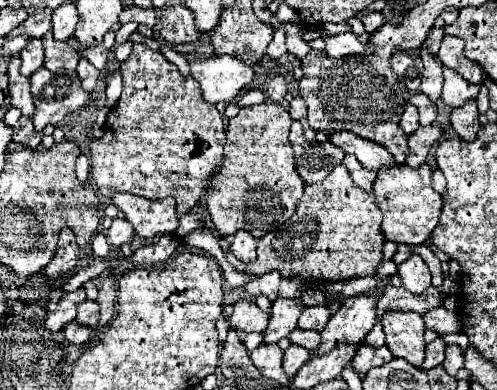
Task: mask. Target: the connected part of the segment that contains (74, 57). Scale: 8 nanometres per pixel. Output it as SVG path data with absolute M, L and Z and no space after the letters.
M46 34L42 42L44 42L44 66L48 70L52 72L76 70L80 54L68 42L58 42L52 38L52 34Z

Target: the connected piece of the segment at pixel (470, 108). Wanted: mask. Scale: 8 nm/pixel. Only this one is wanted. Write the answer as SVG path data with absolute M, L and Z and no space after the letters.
M468 102L460 108L454 108L452 110L452 116L450 116L450 122L452 122L452 128L454 132L462 138L462 140L468 140L472 142L480 130L480 122L478 122L478 110L476 110L476 102Z

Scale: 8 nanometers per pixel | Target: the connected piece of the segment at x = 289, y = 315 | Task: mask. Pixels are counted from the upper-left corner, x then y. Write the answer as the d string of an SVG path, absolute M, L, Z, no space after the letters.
M276 298L270 308L270 322L264 332L264 344L276 344L296 328L300 310L304 308L300 298Z

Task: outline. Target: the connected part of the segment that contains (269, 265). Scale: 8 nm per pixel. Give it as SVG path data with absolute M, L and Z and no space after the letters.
M344 164L334 166L334 170L316 184L304 186L304 196L300 198L294 216L282 224L282 228L268 232L258 240L258 258L252 262L252 274L264 274L268 270L278 270L282 278L302 278L312 284L326 284L338 280L350 280L356 276L372 276L382 260L384 236L380 232L382 214L376 204L374 194L360 190Z

